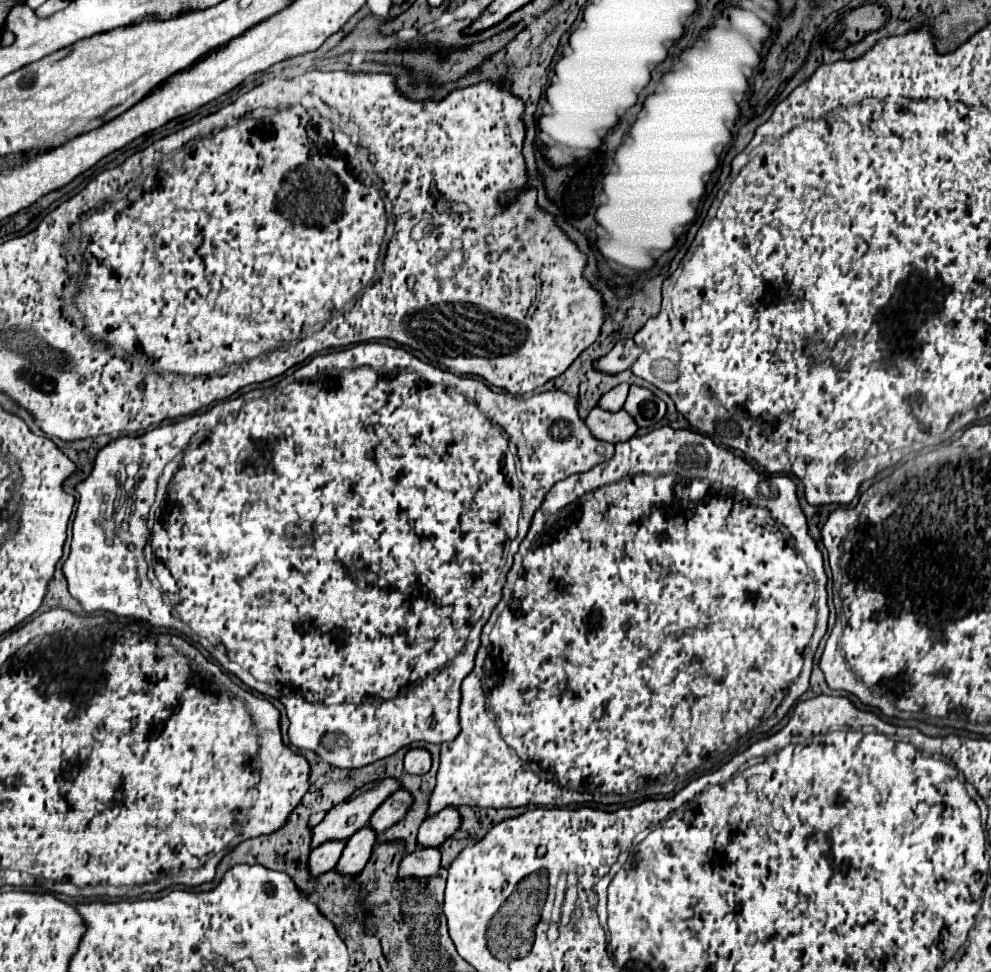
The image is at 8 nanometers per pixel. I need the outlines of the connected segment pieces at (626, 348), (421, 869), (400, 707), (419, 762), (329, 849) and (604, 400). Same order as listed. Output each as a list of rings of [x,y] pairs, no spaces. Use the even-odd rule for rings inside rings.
[[[620,340],[604,358],[598,360],[598,368],[608,374],[624,372],[634,364],[638,354],[640,348],[634,344],[634,340]]]
[[[416,848],[416,852],[402,858],[398,868],[400,880],[406,876],[414,878],[430,878],[440,868],[440,850],[438,848]]]
[[[378,342],[358,344],[354,348],[332,354],[318,354],[308,364],[280,380],[276,386],[270,386],[266,390],[250,390],[238,396],[236,400],[220,402],[208,412],[194,415],[168,426],[157,427],[141,436],[122,435],[98,452],[98,462],[94,460],[92,468],[94,478],[88,476],[86,480],[74,486],[78,494],[78,510],[72,524],[74,538],[70,556],[62,566],[68,590],[82,604],[84,612],[108,610],[118,616],[146,620],[152,626],[168,626],[184,632],[190,640],[198,642],[220,662],[224,670],[236,674],[244,684],[248,682],[252,690],[278,698],[286,706],[290,718],[288,734],[290,742],[296,748],[312,750],[328,764],[338,768],[362,768],[376,760],[382,760],[384,756],[392,756],[394,752],[398,752],[404,746],[410,746],[412,742],[422,740],[430,744],[442,744],[458,736],[460,684],[474,668],[474,656],[481,644],[482,628],[488,621],[490,612],[492,613],[494,606],[502,598],[502,586],[505,585],[506,575],[522,538],[528,532],[534,512],[540,508],[544,496],[556,482],[572,474],[586,472],[594,464],[600,464],[614,456],[614,444],[602,442],[592,436],[584,420],[578,416],[578,400],[566,392],[550,390],[530,392],[522,396],[504,390],[496,392],[480,380],[444,372],[440,368],[434,368],[432,364],[420,362],[402,348],[392,348]],[[197,432],[198,436],[191,440],[192,435]],[[182,450],[186,452],[184,458],[178,456]],[[126,468],[135,468],[134,471],[138,471],[137,484],[144,480],[142,476],[154,476],[156,480],[152,484],[152,494],[148,494],[152,498],[136,498],[130,518],[126,516],[126,520],[118,520],[116,476],[118,478],[119,472],[126,472]],[[159,483],[160,486],[168,485],[170,510],[152,528],[152,566],[164,600],[160,600],[158,588],[152,586],[152,582],[148,580],[148,566],[144,562],[144,546],[147,545],[150,536],[147,520],[150,508],[155,502]],[[322,702],[326,702],[326,706],[354,704],[358,708],[324,708],[320,706]]]
[[[414,748],[406,754],[404,758],[404,770],[408,774],[416,774],[416,776],[422,776],[430,770],[430,752],[422,750],[422,748]]]
[[[344,840],[324,842],[322,846],[318,846],[318,848],[314,848],[314,850],[310,852],[308,872],[310,872],[310,878],[312,878],[312,880],[316,880],[318,876],[330,872],[330,870],[336,866],[336,862],[338,862],[338,858],[340,858],[340,854],[342,854],[342,850],[344,850],[344,844],[346,844]]]
[[[624,382],[624,384],[618,384],[616,388],[612,388],[610,392],[606,392],[606,394],[600,398],[598,406],[604,408],[604,410],[610,410],[610,412],[622,410],[624,400],[626,400],[626,396],[628,396],[628,386],[630,386],[630,384],[626,384],[626,382]]]

